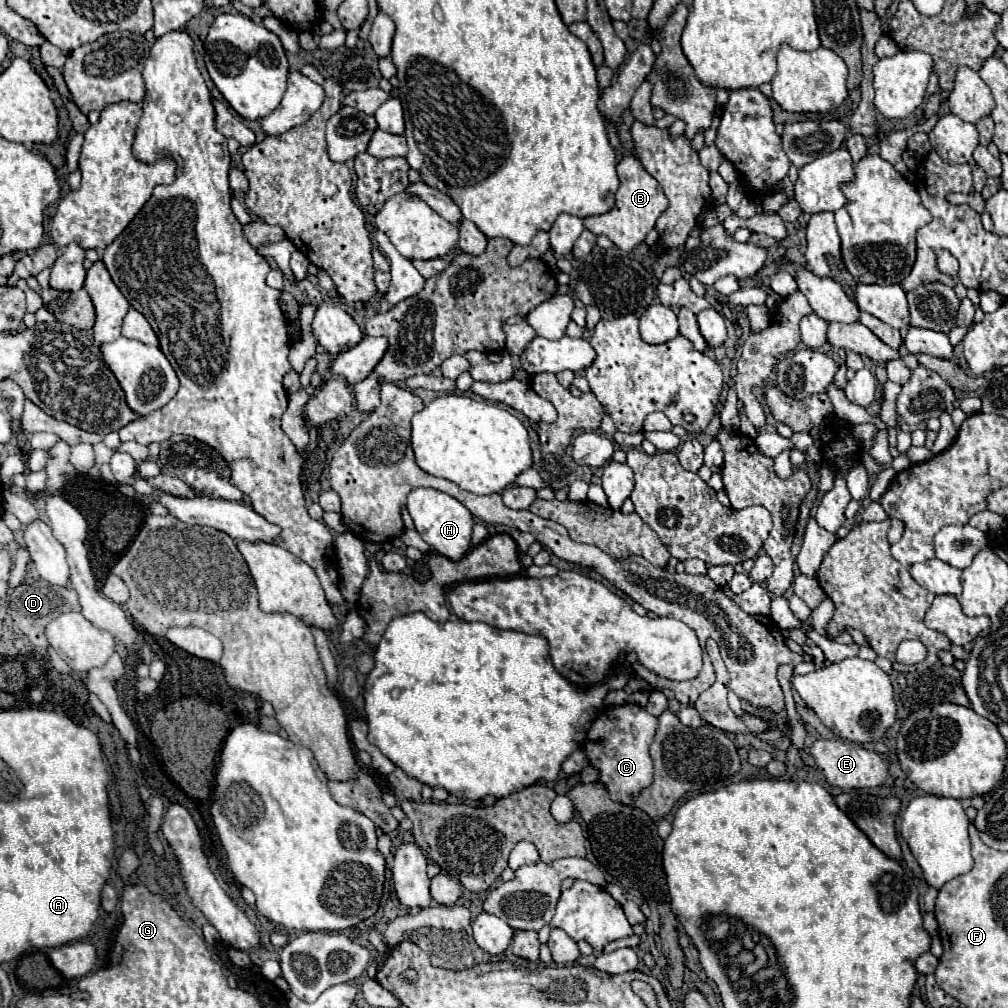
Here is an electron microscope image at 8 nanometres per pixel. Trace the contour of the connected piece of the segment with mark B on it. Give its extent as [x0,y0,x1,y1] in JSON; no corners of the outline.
[585,154,667,252]

